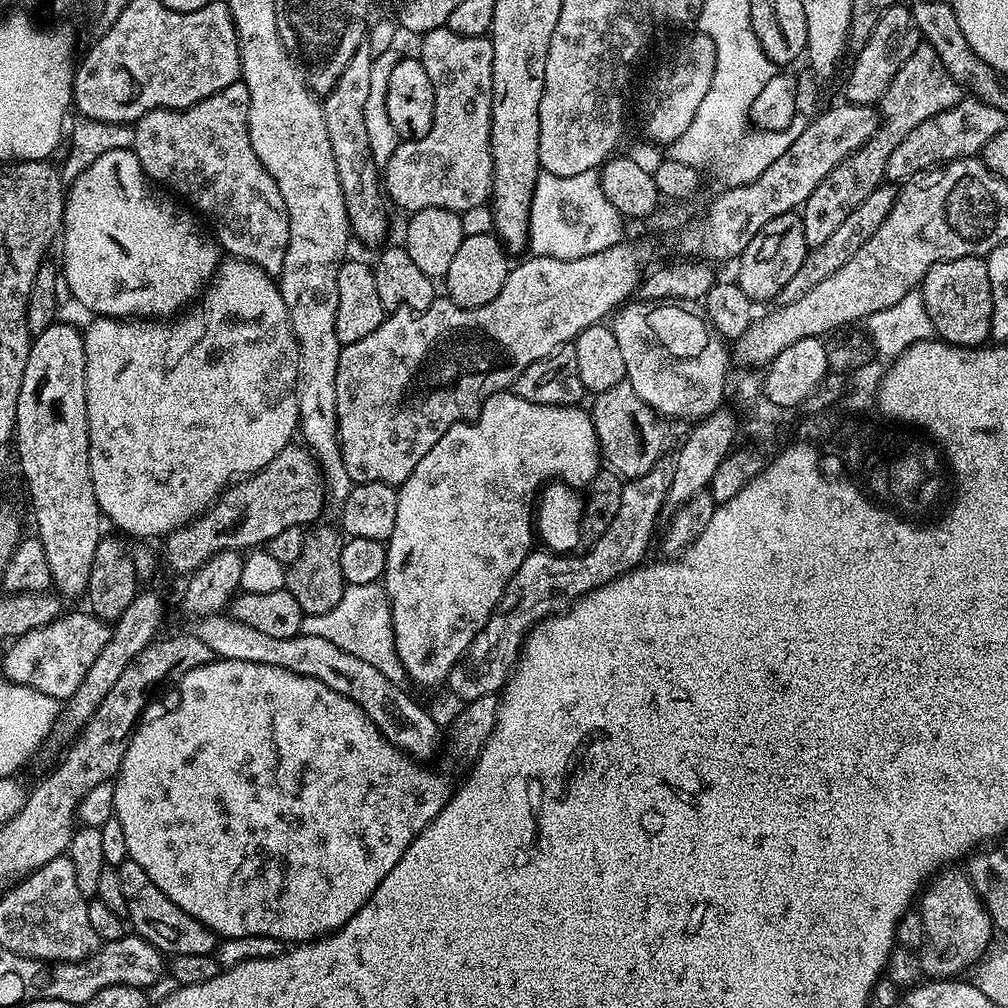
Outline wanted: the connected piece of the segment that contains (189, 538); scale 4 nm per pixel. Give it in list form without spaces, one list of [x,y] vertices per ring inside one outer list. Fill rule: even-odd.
[[[293,442],[282,449],[261,472],[253,472],[251,476],[237,479],[212,501],[205,512],[163,537],[164,564],[172,572],[191,574],[197,572],[210,557],[219,552],[259,549],[267,545],[268,540],[274,538],[274,534],[279,534],[281,530],[286,530],[290,526],[315,525],[319,521],[316,519],[319,518],[320,511],[324,508],[324,500],[326,501],[324,476],[320,473],[316,457],[308,451],[307,447]]]

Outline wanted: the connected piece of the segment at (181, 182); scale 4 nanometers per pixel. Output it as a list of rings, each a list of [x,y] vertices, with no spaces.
[[[237,82],[218,90],[218,94],[210,94],[210,98],[202,98],[202,102],[189,108],[159,108],[147,112],[133,127],[134,142],[131,149],[149,181],[156,183],[157,180],[173,188],[177,197],[185,196],[193,204],[191,207],[212,223],[216,231],[215,239],[229,257],[250,262],[267,276],[276,278],[286,258],[290,222],[286,214],[286,202],[282,202],[282,194],[278,194],[274,178],[270,178],[262,162],[258,162],[254,146],[250,146],[249,114],[250,90],[246,90],[244,83]]]

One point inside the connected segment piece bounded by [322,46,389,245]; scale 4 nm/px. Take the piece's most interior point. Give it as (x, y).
(364, 197)

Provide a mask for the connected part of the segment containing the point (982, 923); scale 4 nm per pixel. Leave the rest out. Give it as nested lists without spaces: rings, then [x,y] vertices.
[[[960,866],[945,867],[923,889],[918,900],[918,911],[926,926],[924,944],[918,949],[920,965],[925,977],[937,980],[956,978],[967,973],[993,943],[994,925],[990,914],[974,890],[967,871],[963,867],[956,867]]]

